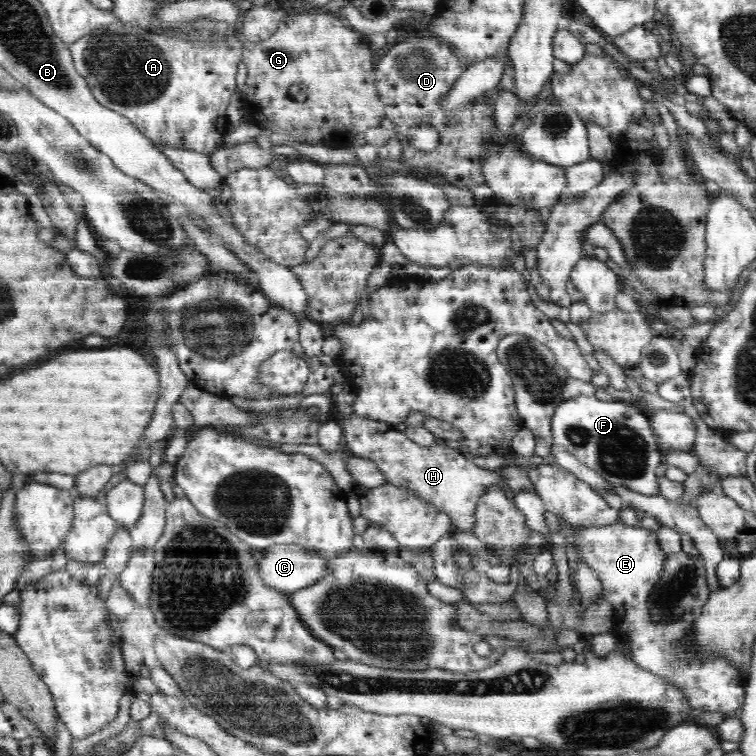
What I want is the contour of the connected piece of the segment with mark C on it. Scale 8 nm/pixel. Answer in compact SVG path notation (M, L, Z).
M274 546L258 554L258 574L268 588L293 593L328 572L328 560L310 548Z

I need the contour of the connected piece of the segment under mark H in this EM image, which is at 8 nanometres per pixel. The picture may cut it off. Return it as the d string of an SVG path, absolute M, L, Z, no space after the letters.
M352 414L343 418L340 424L343 444L351 456L376 463L378 470L386 476L387 484L406 488L422 501L434 505L438 512L450 517L454 529L471 532L478 500L489 487L496 486L504 480L499 474L499 469L491 471L479 468L458 449L436 444L422 447L411 442L403 432L384 426L379 421Z

